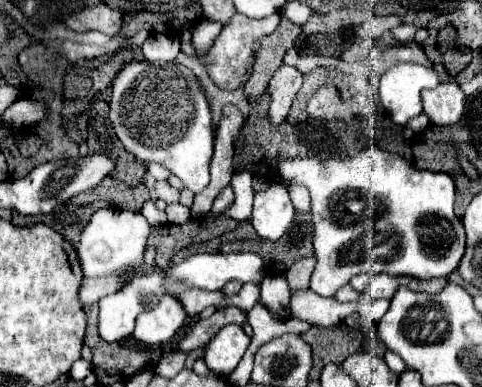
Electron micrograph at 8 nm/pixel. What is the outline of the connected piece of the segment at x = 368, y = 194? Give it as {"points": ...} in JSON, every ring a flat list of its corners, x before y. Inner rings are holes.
{"points":[[378,146,364,148,338,160,278,160,276,172,276,178,272,180,274,184,286,188,298,184,310,192,316,258,310,290,318,296,334,296,336,290,346,286,352,276,364,272,386,272,392,276,412,276,418,280,448,276,456,270,460,258,464,256,466,234,460,218,454,214,454,182,448,174,418,170,398,154,390,154],[354,198,364,204,360,214,346,210,346,200],[376,232,396,240,392,258,370,260,370,246,374,242,368,240,374,240]]}

